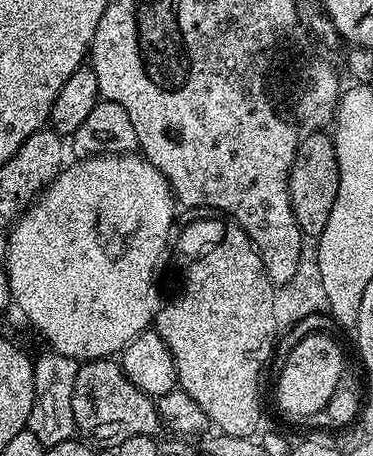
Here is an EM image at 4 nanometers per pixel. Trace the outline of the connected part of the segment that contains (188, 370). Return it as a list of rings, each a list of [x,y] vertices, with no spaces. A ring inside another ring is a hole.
[[[245,235],[238,236],[228,236],[220,245],[213,247],[213,251],[209,251],[209,255],[194,258],[188,264],[191,266],[188,267],[187,274],[183,277],[183,286],[180,287],[179,294],[160,313],[158,310],[154,314],[153,328],[155,332],[161,335],[161,339],[165,339],[165,343],[173,355],[173,363],[177,371],[178,388],[184,389],[189,395],[189,399],[196,401],[197,407],[201,407],[201,411],[205,411],[208,422],[220,434],[250,438],[254,434],[254,429],[259,425],[259,376],[262,375],[263,368],[266,367],[267,360],[270,359],[271,352],[275,349],[277,330],[273,319],[273,299],[277,286],[269,279],[269,275],[263,266],[263,260],[259,257],[259,252],[255,249],[255,246],[251,244],[251,240]]]

